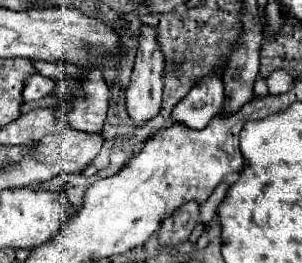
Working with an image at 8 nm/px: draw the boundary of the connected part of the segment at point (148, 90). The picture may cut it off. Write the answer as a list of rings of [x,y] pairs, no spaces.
[[[143,26],[141,28],[141,38],[139,38],[139,50],[133,66],[133,74],[129,80],[129,86],[125,90],[125,104],[127,104],[127,114],[131,116],[135,126],[143,126],[147,120],[155,118],[161,110],[161,94],[163,94],[163,54],[159,50],[159,44],[155,40],[155,28]]]

